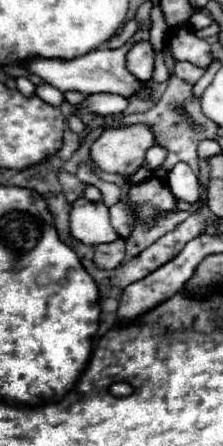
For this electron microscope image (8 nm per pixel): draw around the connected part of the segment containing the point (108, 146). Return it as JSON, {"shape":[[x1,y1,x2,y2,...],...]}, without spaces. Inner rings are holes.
{"shape":[[136,123,124,127,108,127,90,147,92,161,108,173,132,175,144,165,146,151,156,145,156,133,150,125]]}

